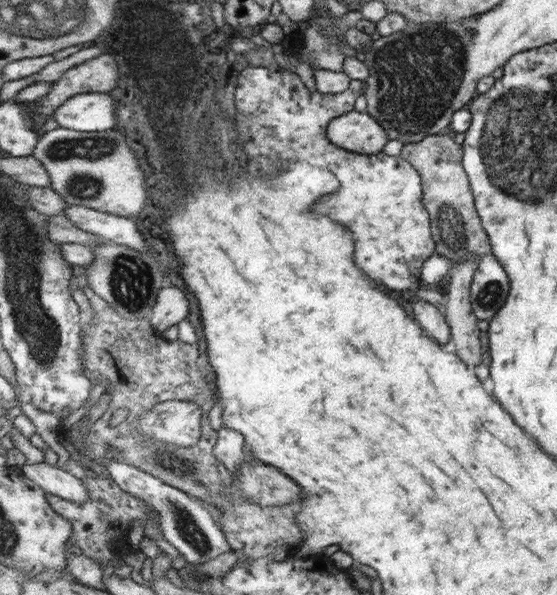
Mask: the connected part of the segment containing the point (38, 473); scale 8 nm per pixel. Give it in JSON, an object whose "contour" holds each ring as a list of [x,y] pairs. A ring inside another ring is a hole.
{"contour":[[[42,461],[40,464],[26,464],[21,470],[47,493],[63,497],[67,501],[84,503],[90,497],[88,487],[81,479],[54,464]]]}

